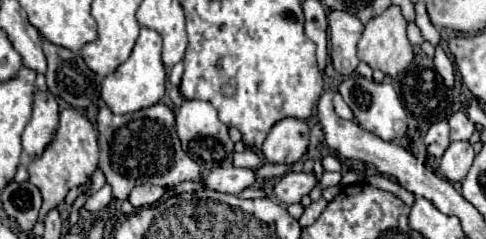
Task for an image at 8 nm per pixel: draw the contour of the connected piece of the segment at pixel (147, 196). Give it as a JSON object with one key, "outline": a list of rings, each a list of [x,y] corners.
{"outline":[[[139,185],[131,191],[129,195],[129,201],[135,209],[141,209],[141,207],[151,207],[155,205],[161,197],[165,195],[165,189],[163,187],[155,187],[155,185]]]}

